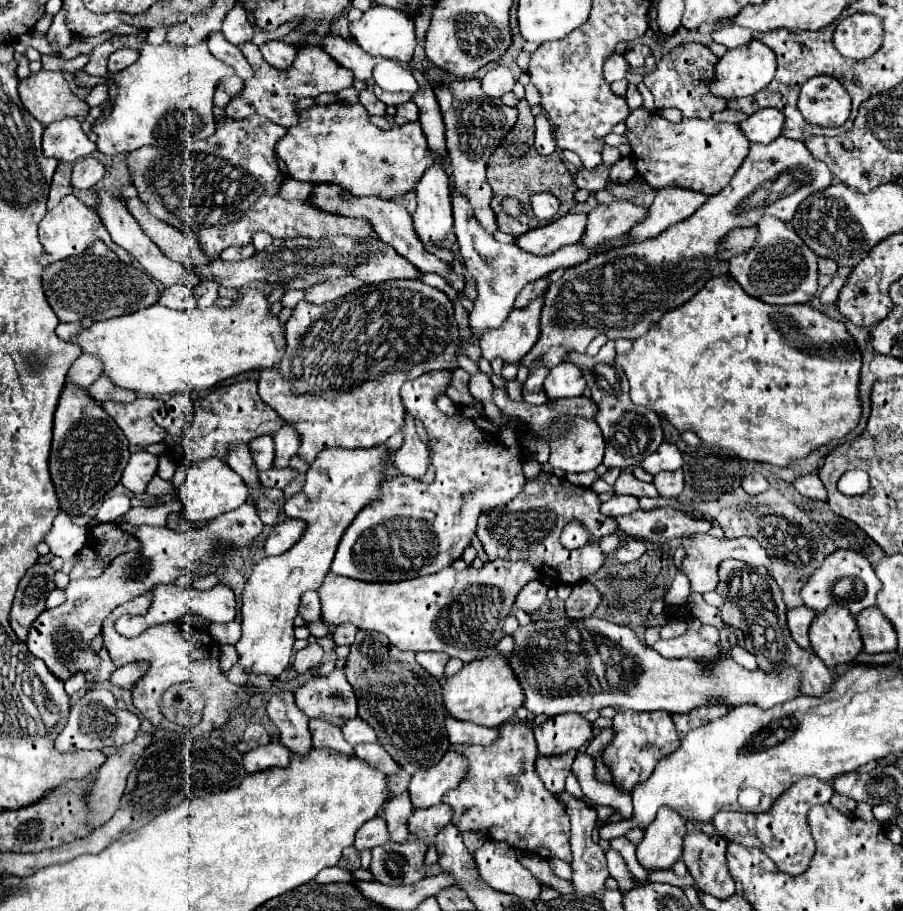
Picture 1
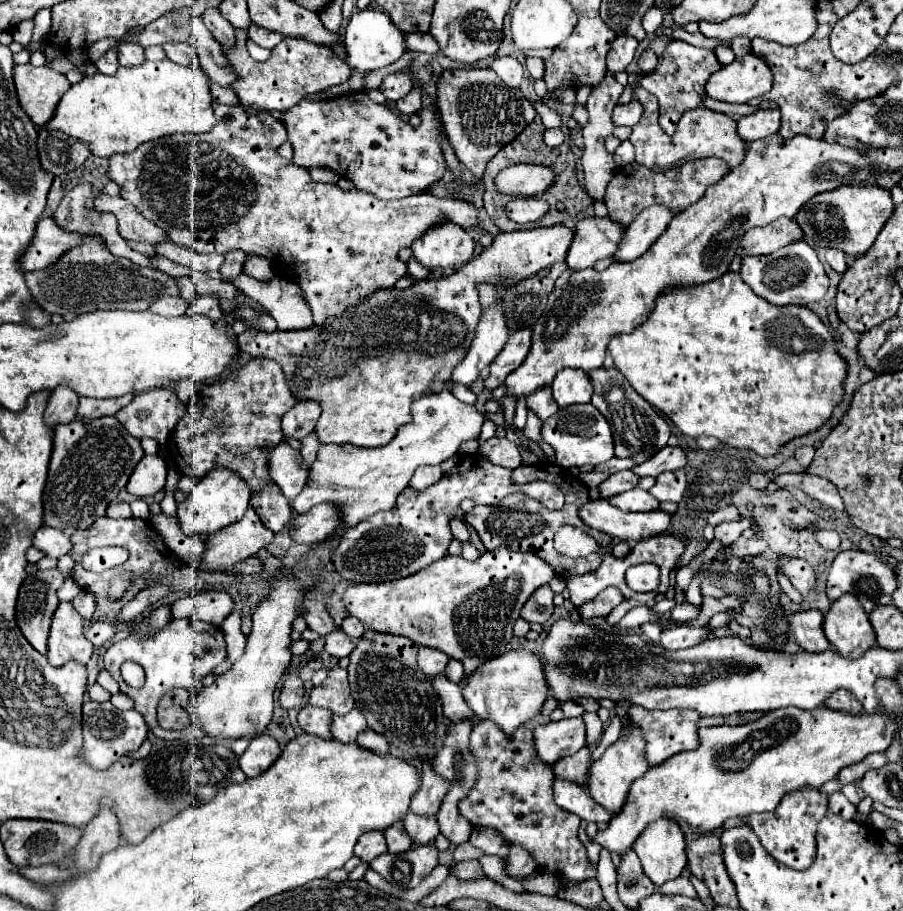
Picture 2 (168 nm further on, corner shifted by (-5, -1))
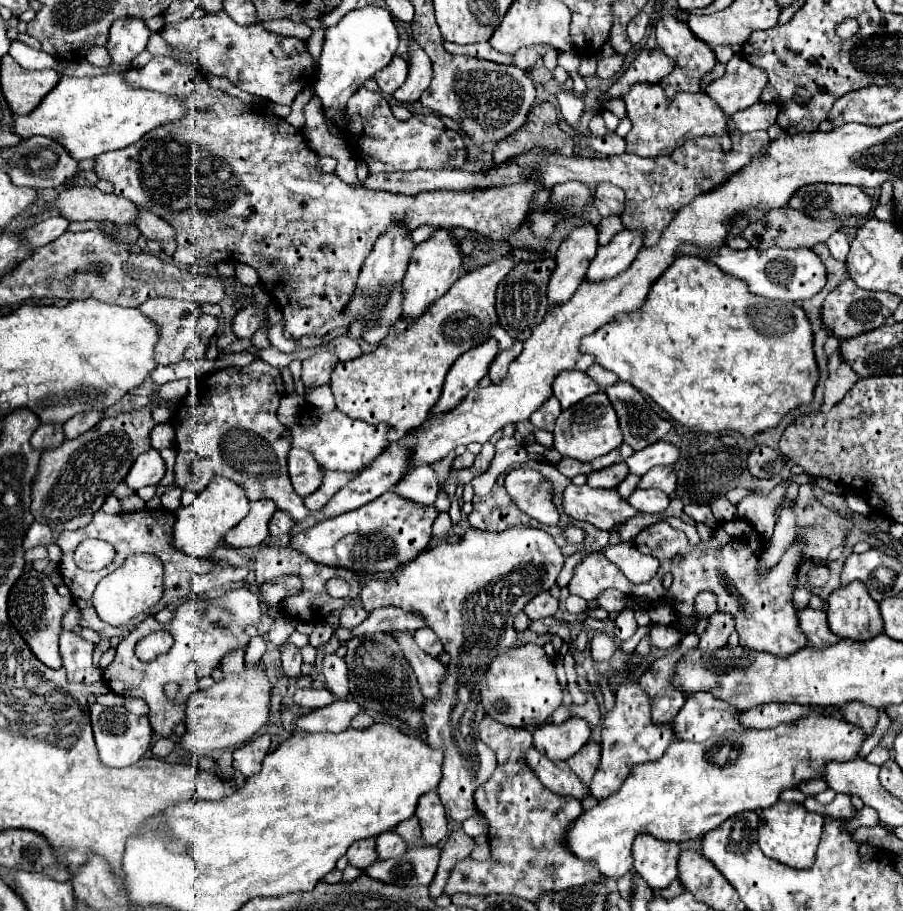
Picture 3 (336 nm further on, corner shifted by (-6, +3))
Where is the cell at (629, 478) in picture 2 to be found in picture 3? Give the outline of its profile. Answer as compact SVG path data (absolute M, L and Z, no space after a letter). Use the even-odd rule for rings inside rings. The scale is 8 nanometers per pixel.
M615 463L605 469L587 473L587 485L593 489L613 489L627 477L627 473L629 469L625 463Z

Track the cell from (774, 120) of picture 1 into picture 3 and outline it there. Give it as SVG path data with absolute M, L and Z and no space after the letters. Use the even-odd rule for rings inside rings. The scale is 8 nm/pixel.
M759 101L747 109L737 111L731 119L739 131L751 133L751 131L759 131L759 129L769 129L775 123L777 113L779 113L779 107L775 103Z

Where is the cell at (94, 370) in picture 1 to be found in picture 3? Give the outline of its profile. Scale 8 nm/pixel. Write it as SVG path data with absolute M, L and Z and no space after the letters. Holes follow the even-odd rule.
M39 425L31 437L31 445L37 451L47 451L55 449L63 439L63 425Z

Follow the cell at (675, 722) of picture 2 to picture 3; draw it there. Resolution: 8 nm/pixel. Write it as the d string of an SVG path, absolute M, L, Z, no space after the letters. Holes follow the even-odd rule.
M699 691L685 699L685 705L673 719L673 729L677 739L683 741L707 741L713 735L723 735L727 731L747 731L741 725L739 713L733 705L713 697L711 693Z

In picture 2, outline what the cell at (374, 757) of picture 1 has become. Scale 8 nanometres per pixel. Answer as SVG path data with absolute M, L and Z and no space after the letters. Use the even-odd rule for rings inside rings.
M366 729L366 731L358 737L356 743L358 743L362 749L368 749L368 751L372 751L372 753L378 753L380 757L390 755L390 745L388 745L388 741L386 741L382 735L374 733L372 729Z

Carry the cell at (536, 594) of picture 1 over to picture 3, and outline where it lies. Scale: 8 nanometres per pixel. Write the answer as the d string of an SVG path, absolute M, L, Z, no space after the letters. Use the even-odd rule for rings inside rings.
M539 593L539 597L531 599L527 605L525 605L525 615L535 621L535 619L543 619L543 617L551 617L555 615L559 609L559 601L555 597L551 597L549 593Z

